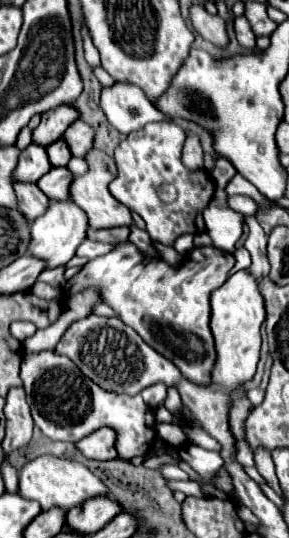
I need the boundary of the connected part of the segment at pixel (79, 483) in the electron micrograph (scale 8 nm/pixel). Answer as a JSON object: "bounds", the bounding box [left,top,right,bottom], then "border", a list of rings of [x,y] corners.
{"bounds":[19,456,107,510],"border":[[[39,456],[27,462],[19,470],[19,496],[25,500],[39,502],[43,510],[49,510],[51,506],[69,510],[73,508],[73,504],[81,504],[87,498],[93,498],[99,494],[107,494],[105,484],[95,474],[91,474],[83,464],[75,460],[65,460],[57,456]]]}

